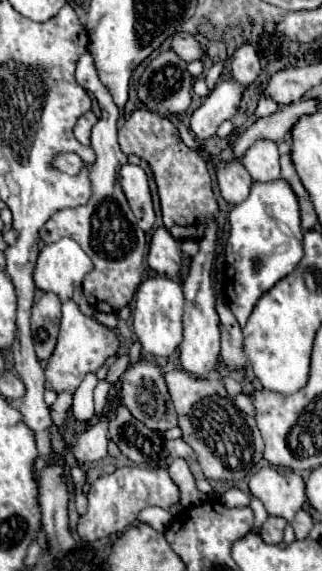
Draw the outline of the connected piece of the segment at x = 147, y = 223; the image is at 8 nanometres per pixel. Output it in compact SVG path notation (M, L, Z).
M123 165L119 171L123 193L131 205L133 215L137 217L137 225L143 231L151 231L155 223L155 211L151 201L151 191L147 183L147 175L139 165Z

